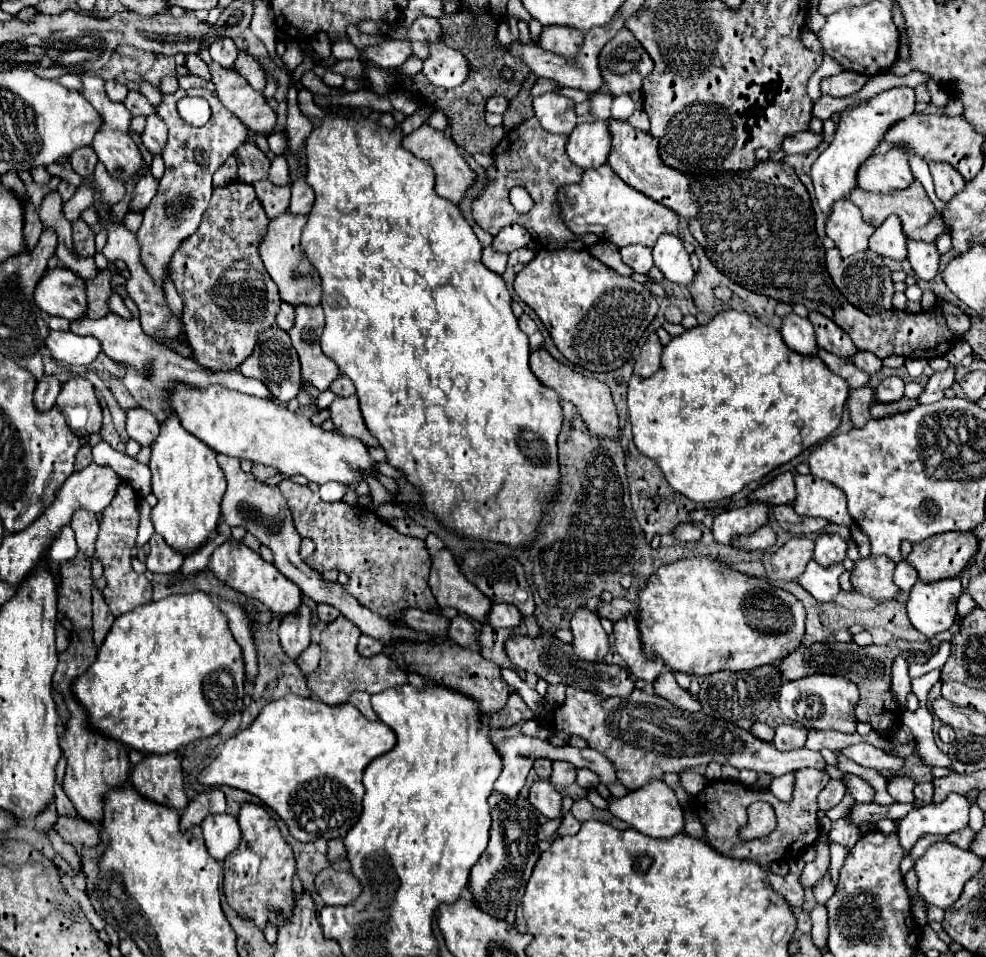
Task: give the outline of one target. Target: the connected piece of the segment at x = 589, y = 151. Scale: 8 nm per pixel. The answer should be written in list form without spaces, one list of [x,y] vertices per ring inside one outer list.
[[[609,120],[583,122],[571,132],[567,142],[567,154],[579,168],[599,168],[607,162],[611,150]]]

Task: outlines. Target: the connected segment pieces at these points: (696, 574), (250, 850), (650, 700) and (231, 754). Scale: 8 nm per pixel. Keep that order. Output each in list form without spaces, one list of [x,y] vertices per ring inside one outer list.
[[[697,556],[661,566],[649,576],[643,590],[639,590],[639,634],[643,654],[647,658],[661,658],[673,672],[693,676],[709,676],[719,670],[743,672],[763,664],[773,664],[791,654],[803,640],[805,612],[803,604],[783,588],[769,584],[763,578],[749,578],[735,572],[715,558]]]
[[[243,804],[239,814],[241,826],[241,846],[237,852],[225,858],[225,898],[229,906],[243,918],[249,918],[259,930],[271,922],[273,926],[285,926],[295,908],[293,894],[293,874],[297,872],[297,862],[291,846],[283,840],[275,820],[259,804]]]
[[[575,686],[567,688],[567,698],[561,706],[557,706],[555,716],[553,716],[553,728],[561,732],[569,732],[571,736],[583,736],[587,738],[589,748],[605,754],[617,768],[617,778],[621,784],[627,788],[635,790],[647,784],[649,780],[661,780],[667,772],[683,772],[685,768],[693,768],[699,764],[709,764],[709,762],[719,762],[719,764],[731,764],[735,768],[747,768],[753,772],[765,772],[771,774],[773,778],[795,772],[799,768],[819,768],[823,770],[827,762],[819,752],[813,752],[809,748],[799,748],[799,750],[789,750],[781,752],[775,748],[773,742],[763,742],[755,738],[749,730],[739,730],[737,724],[717,720],[705,712],[685,712],[677,706],[673,706],[667,698],[661,698],[657,694],[647,694],[643,690],[633,690],[627,698],[603,698],[597,694],[591,694],[587,690],[579,690]]]
[[[283,696],[267,704],[249,728],[229,738],[219,756],[199,772],[197,782],[203,786],[225,784],[261,798],[273,812],[279,814],[279,818],[287,824],[289,834],[299,842],[345,838],[361,816],[361,798],[365,794],[361,774],[365,766],[373,758],[389,752],[395,746],[395,740],[397,738],[389,726],[379,720],[367,720],[351,704],[343,704],[343,708],[327,708],[327,704],[319,704],[319,700]]]

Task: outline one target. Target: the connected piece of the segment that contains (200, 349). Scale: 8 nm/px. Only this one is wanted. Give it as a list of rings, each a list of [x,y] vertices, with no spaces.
[[[233,182],[223,188],[215,188],[199,230],[187,238],[183,246],[179,246],[179,252],[175,252],[171,260],[169,274],[179,296],[185,302],[183,326],[193,350],[193,358],[213,372],[237,370],[239,364],[251,356],[259,334],[275,324],[281,298],[257,252],[259,238],[263,236],[267,222],[269,218],[251,184]]]

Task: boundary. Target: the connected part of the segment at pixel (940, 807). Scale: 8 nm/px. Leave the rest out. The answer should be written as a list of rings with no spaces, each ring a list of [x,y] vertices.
[[[951,794],[943,804],[927,804],[917,810],[911,810],[901,824],[898,835],[903,848],[911,850],[915,842],[925,834],[947,836],[951,832],[963,830],[969,822],[969,802],[961,794]]]

